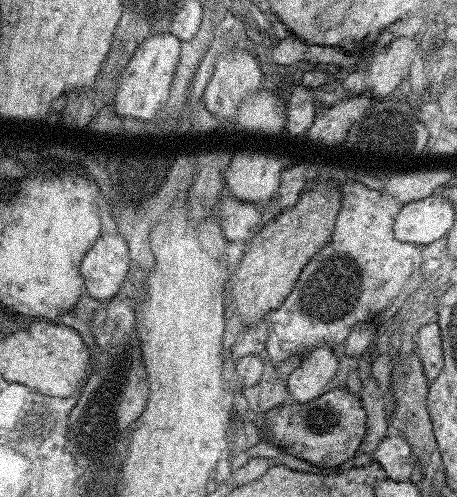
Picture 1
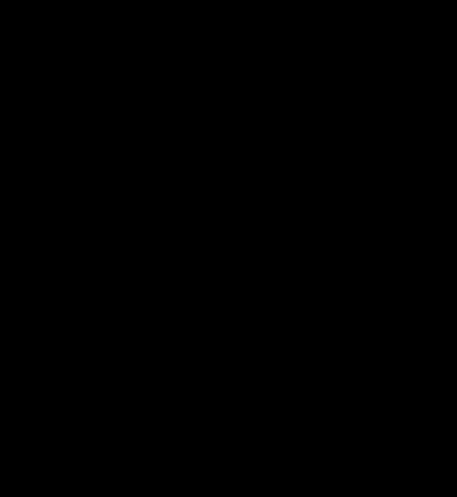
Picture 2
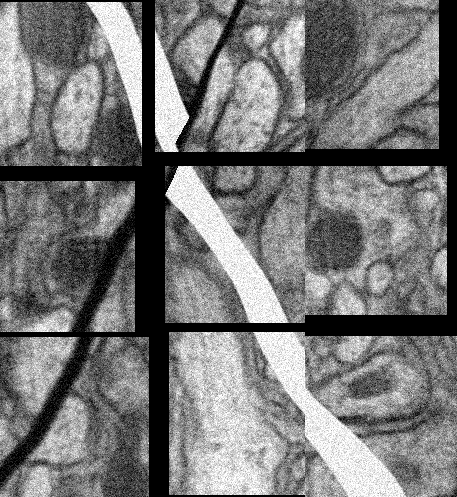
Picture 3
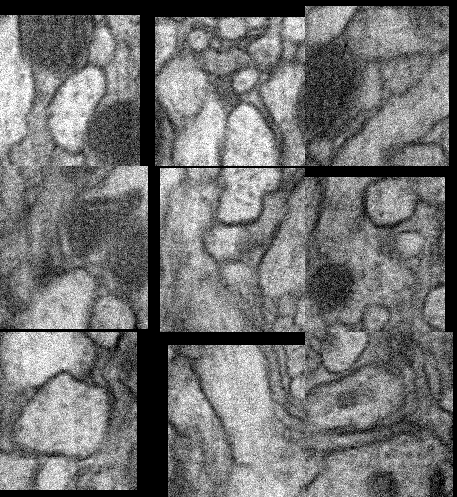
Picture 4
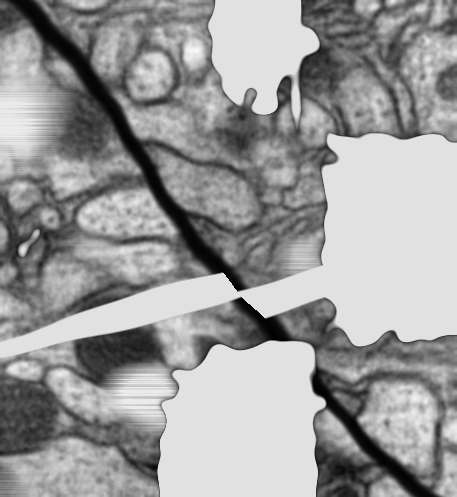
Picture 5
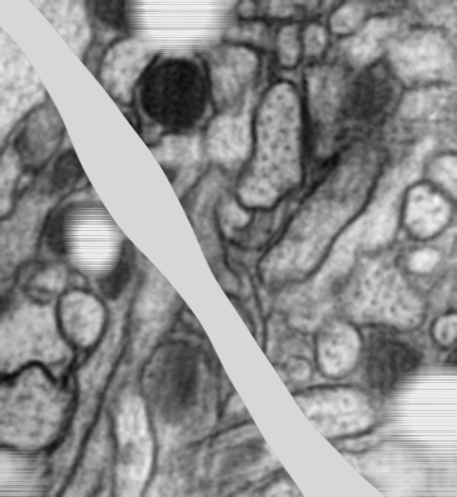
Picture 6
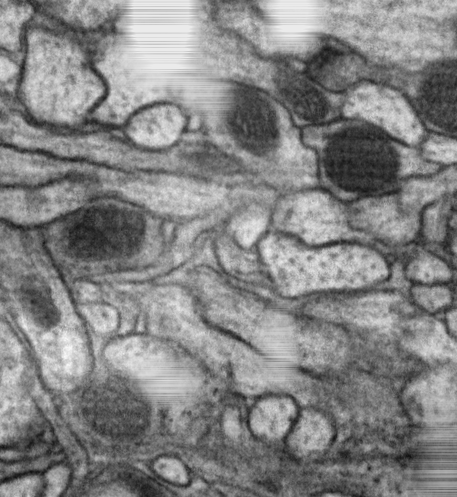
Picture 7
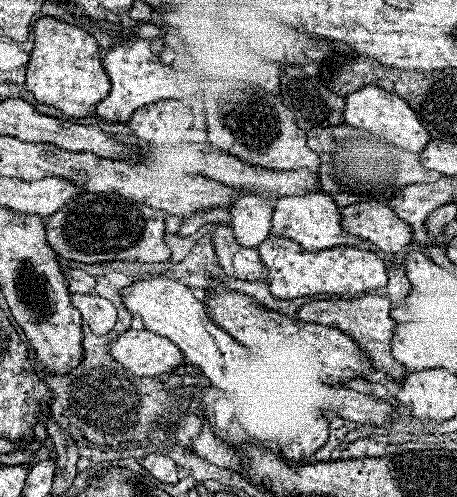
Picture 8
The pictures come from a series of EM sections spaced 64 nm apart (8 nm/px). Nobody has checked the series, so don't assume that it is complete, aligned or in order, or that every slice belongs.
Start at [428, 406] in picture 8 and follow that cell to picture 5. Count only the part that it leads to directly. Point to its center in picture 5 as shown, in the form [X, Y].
[17, 62]

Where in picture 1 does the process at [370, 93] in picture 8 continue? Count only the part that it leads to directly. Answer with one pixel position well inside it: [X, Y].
[144, 91]

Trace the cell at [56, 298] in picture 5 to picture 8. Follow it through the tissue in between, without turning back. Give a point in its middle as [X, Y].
[375, 222]

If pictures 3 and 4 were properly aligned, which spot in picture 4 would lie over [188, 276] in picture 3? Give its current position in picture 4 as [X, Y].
[207, 288]

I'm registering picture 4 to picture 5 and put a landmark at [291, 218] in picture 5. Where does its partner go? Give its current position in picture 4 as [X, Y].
[264, 326]

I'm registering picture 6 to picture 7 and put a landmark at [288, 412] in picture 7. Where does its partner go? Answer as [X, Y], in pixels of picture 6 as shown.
[422, 193]

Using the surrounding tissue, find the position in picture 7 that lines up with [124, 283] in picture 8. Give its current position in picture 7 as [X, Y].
[126, 287]

